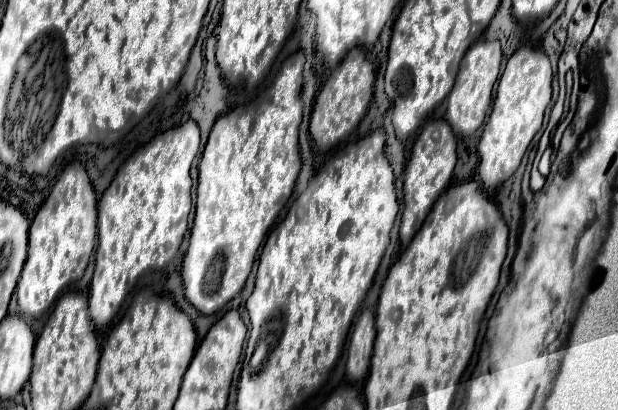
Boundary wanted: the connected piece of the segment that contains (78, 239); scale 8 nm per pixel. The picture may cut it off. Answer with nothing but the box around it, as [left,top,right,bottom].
[16,163,96,317]

